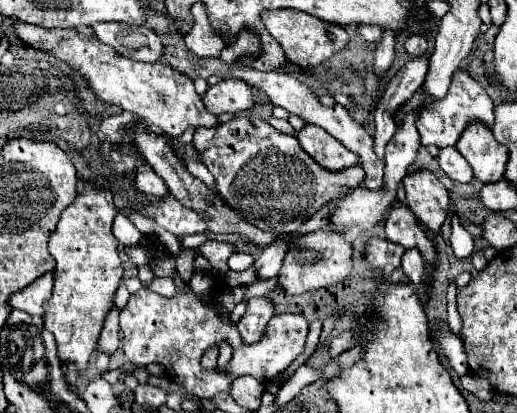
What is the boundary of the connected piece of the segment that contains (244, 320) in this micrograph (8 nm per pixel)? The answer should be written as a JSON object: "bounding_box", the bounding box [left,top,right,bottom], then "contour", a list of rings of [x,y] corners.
{"bounding_box":[238,296,276,342],"contour":[[[260,296],[260,298],[252,298],[248,302],[248,308],[246,308],[246,314],[240,318],[238,322],[238,330],[244,338],[244,342],[256,342],[268,320],[276,314],[276,306],[272,304],[272,300],[268,296]]]}

